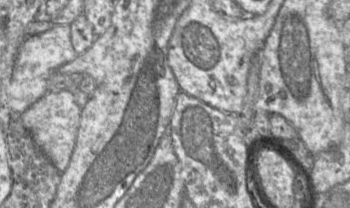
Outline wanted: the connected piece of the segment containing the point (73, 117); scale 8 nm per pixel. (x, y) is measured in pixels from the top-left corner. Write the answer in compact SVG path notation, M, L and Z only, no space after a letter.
M62 90L46 93L26 111L16 116L31 134L37 147L60 173L64 172L69 165L80 126L81 111L74 95L68 90Z

